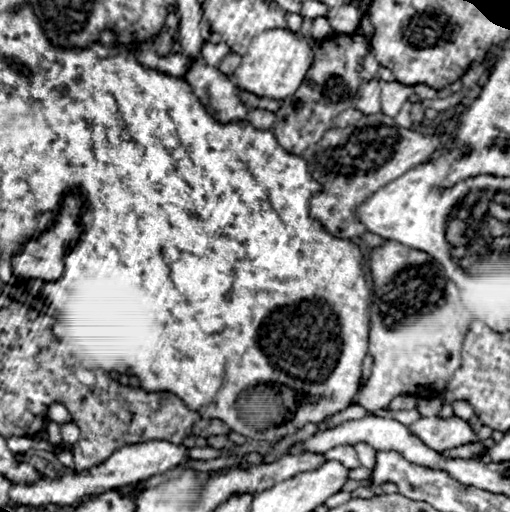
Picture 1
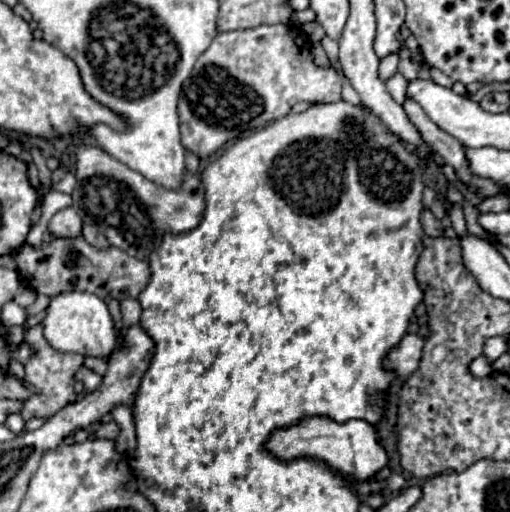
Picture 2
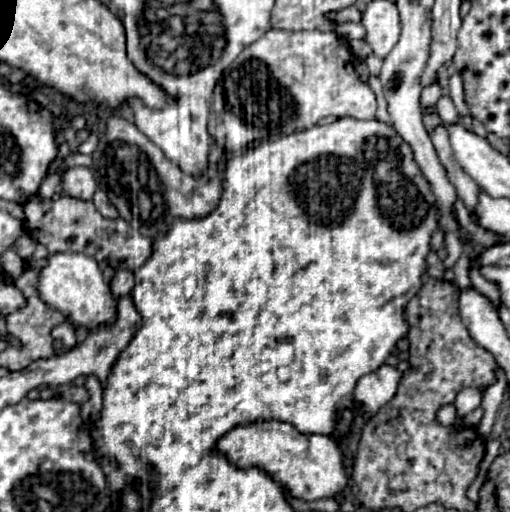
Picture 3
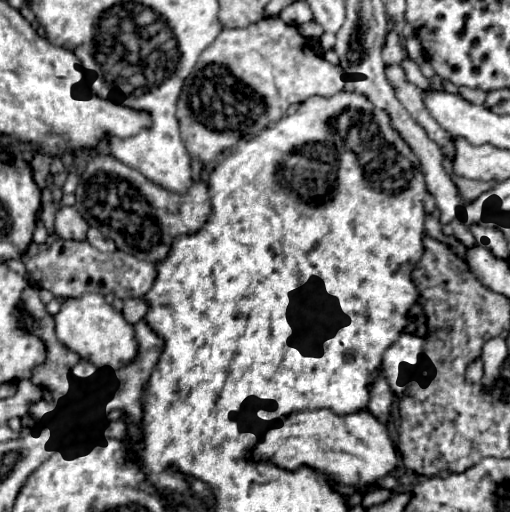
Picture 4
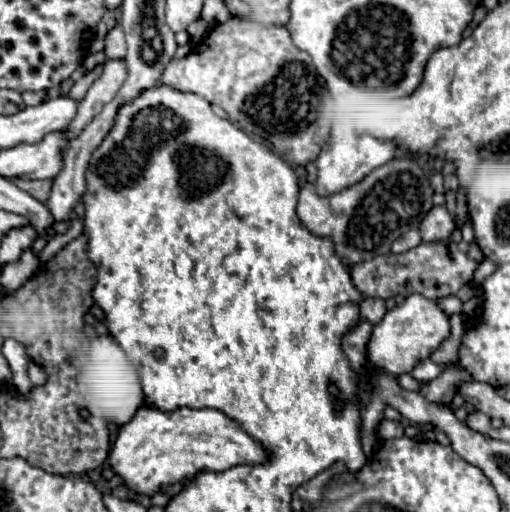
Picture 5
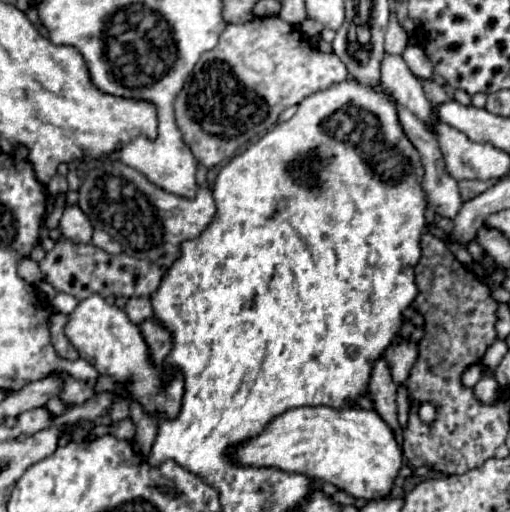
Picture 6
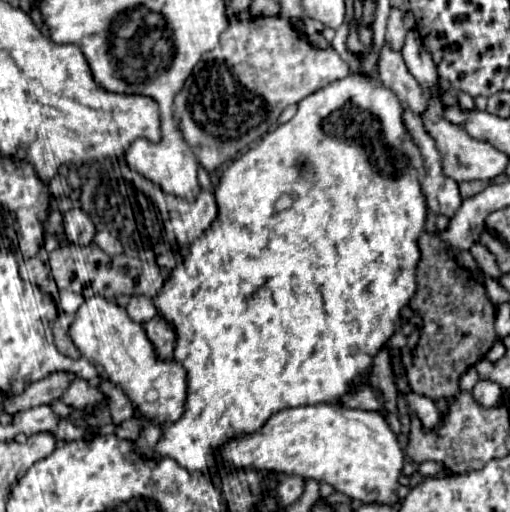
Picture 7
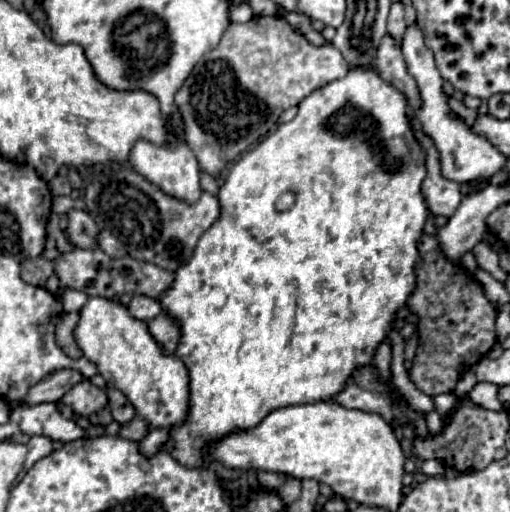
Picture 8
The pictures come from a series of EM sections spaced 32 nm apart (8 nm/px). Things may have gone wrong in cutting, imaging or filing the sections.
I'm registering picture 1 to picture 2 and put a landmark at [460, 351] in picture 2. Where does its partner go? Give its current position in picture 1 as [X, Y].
[80, 398]

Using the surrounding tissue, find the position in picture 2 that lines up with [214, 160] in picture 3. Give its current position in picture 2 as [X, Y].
[194, 171]

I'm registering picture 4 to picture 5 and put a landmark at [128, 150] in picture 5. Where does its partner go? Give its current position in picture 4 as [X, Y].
[381, 150]

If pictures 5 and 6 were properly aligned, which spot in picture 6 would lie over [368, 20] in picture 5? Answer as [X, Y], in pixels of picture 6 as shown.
[141, 20]

